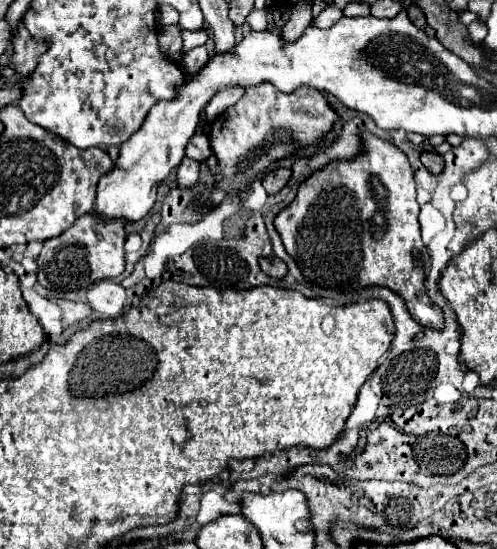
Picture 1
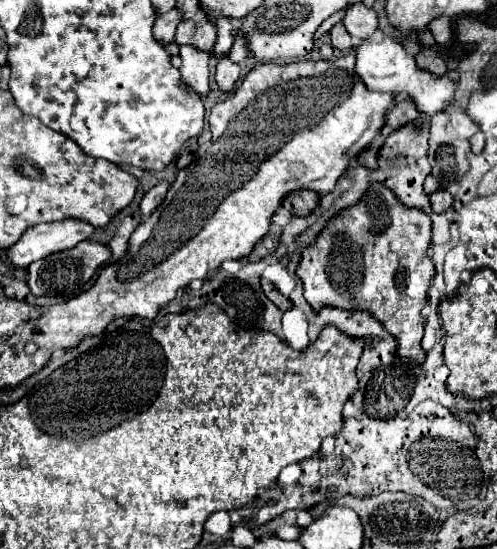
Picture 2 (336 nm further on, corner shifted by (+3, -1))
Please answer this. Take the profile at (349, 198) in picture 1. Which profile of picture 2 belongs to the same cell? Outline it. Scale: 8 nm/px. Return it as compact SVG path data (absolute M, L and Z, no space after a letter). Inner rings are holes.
M373 184L373 188L363 196L361 204L339 212L319 234L317 242L303 250L297 276L303 282L305 298L315 312L325 306L341 310L363 310L377 318L383 328L397 340L397 358L409 358L417 364L425 362L425 352L421 348L425 318L421 316L427 304L427 290L435 276L435 266L427 254L431 244L431 218L417 208L405 208L389 188Z

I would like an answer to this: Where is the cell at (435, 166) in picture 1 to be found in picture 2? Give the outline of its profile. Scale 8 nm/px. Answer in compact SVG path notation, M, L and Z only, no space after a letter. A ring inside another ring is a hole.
M437 190L437 192L433 192L433 194L429 196L429 202L431 202L431 208L433 208L435 212L445 212L445 210L451 208L453 198L451 198L451 194L449 194L447 190Z

